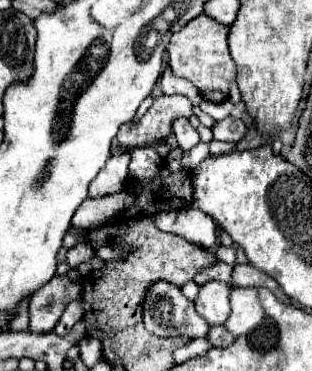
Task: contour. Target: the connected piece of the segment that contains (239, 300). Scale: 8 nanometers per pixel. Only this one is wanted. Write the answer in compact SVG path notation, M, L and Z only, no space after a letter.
M234 287L230 295L230 305L232 305L232 315L224 327L238 337L250 333L266 319L266 313L258 299L258 289Z

